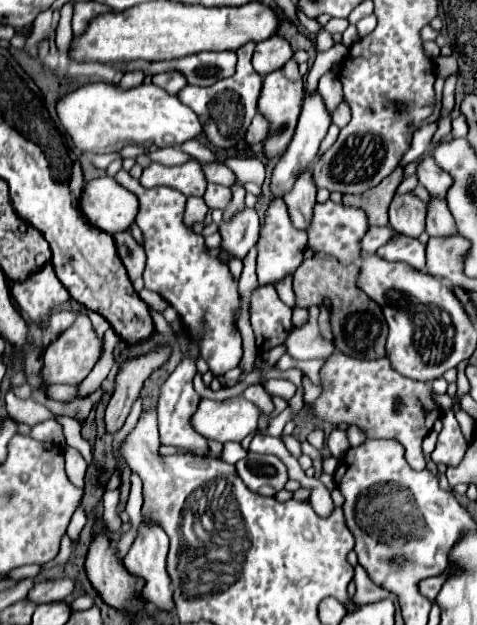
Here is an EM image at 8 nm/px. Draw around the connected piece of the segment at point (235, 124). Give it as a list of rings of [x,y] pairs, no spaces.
[[[250,42],[250,46],[242,46],[236,52],[238,66],[236,66],[234,76],[230,76],[226,80],[218,80],[214,86],[208,86],[208,88],[186,86],[184,90],[178,92],[180,102],[190,106],[198,114],[198,118],[204,126],[204,134],[208,136],[208,140],[214,146],[220,146],[220,148],[238,146],[244,140],[246,126],[250,126],[250,122],[256,114],[256,102],[258,102],[258,94],[262,88],[262,76],[252,68],[252,52],[254,52],[252,42]]]

